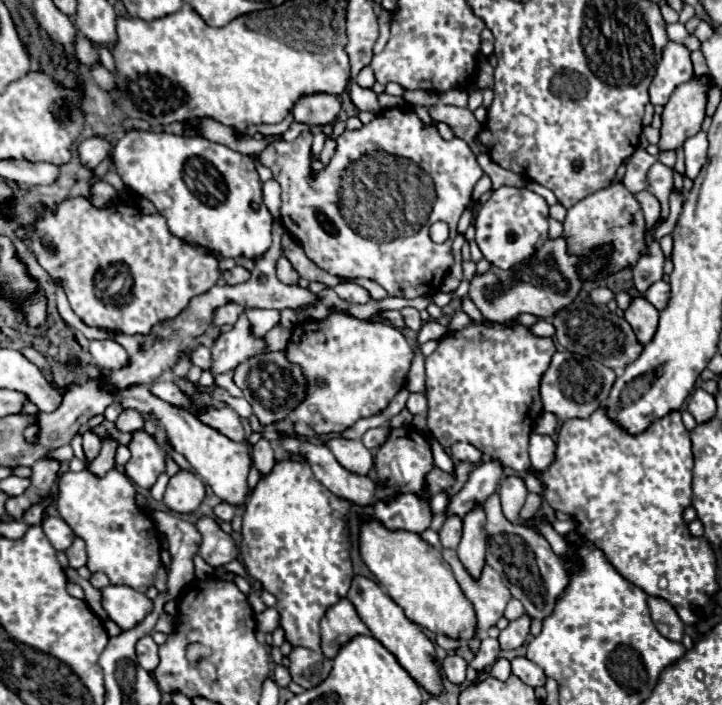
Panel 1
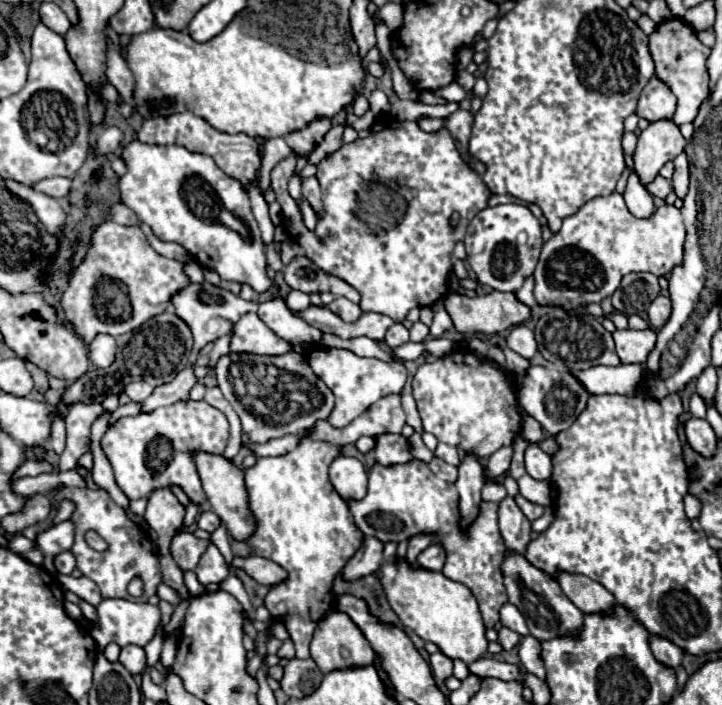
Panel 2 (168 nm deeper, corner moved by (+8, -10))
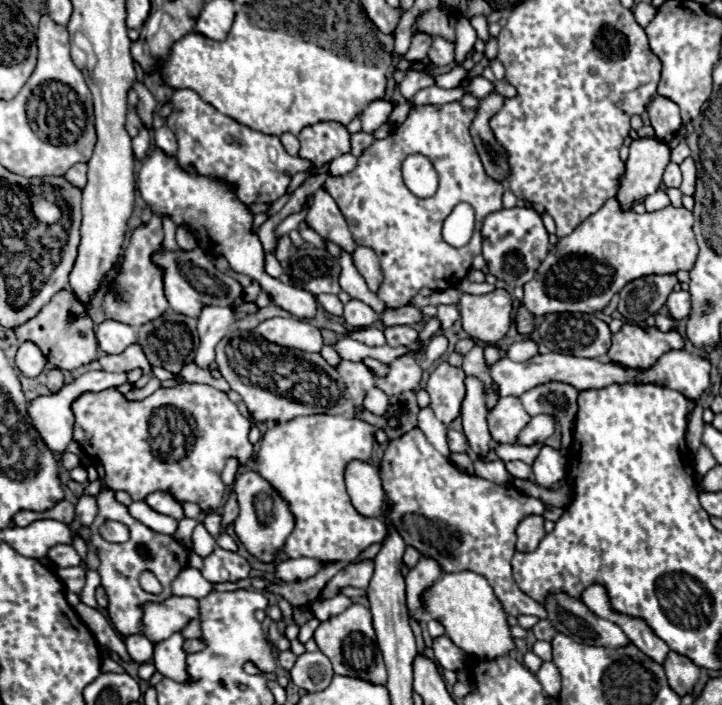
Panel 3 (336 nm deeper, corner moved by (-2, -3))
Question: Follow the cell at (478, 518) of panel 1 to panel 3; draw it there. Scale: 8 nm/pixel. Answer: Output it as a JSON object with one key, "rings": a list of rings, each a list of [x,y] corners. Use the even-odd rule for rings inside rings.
{"rings":[[[466,376],[464,384],[466,384],[466,396],[460,410],[464,434],[470,442],[470,448],[478,456],[486,456],[486,452],[490,450],[492,436],[486,424],[488,410],[484,404],[484,384],[476,376]]]}

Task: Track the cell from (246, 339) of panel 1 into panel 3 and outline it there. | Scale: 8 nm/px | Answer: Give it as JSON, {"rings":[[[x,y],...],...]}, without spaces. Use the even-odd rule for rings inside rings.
{"rings":[[[294,316],[288,318],[270,318],[264,320],[256,332],[264,336],[268,342],[286,346],[286,348],[296,348],[304,352],[320,352],[322,348],[322,334],[316,326],[310,322],[298,320]]]}

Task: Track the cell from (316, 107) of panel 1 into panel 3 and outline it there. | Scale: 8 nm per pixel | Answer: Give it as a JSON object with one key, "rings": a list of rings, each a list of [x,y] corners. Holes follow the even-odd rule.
{"rings":[[[320,122],[298,134],[298,156],[312,162],[312,170],[322,168],[334,158],[350,152],[350,132],[338,122]]]}

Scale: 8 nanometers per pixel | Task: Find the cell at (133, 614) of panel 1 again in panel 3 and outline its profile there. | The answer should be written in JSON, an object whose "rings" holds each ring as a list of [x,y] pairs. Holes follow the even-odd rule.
{"rings":[[[170,596],[162,604],[144,606],[144,634],[150,642],[166,640],[174,632],[182,632],[190,620],[198,618],[198,600],[186,596]]]}

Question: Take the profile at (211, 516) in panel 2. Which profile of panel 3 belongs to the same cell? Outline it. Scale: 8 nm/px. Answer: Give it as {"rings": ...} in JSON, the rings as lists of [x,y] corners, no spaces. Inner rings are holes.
{"rings":[[[210,512],[204,516],[202,524],[206,526],[206,530],[212,534],[212,536],[218,536],[222,532],[222,516],[216,514],[216,512]]]}

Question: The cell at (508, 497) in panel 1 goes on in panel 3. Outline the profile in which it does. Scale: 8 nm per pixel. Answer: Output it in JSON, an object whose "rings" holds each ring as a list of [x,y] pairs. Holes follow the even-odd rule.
{"rings":[[[528,516],[518,526],[518,552],[534,552],[540,540],[546,536],[544,532],[544,518],[542,516]]]}

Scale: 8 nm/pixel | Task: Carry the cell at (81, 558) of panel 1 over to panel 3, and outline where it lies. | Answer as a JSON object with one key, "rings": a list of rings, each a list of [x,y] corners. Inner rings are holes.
{"rings":[[[58,544],[58,546],[52,546],[48,550],[48,558],[56,564],[56,566],[78,566],[80,564],[80,556],[78,552],[72,548],[72,546],[66,546],[66,544]]]}

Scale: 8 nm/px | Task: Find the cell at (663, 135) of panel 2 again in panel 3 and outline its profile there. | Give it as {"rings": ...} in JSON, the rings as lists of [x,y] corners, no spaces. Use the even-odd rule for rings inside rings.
{"rings":[[[640,138],[630,144],[630,156],[626,160],[624,176],[620,176],[620,188],[616,192],[616,200],[620,200],[620,208],[632,208],[634,204],[642,204],[646,196],[656,192],[662,184],[662,172],[670,162],[670,144],[658,142],[656,138]]]}

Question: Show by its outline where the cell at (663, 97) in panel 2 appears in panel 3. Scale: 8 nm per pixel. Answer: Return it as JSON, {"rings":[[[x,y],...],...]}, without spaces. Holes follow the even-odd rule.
{"rings":[[[654,96],[654,100],[648,106],[648,116],[650,116],[650,124],[656,132],[656,140],[670,144],[682,126],[678,104],[674,104],[668,98]]]}

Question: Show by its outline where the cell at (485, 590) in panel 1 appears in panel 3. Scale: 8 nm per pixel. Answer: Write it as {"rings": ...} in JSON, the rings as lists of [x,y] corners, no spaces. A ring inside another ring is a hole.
{"rings":[[[412,428],[404,436],[392,440],[384,452],[380,466],[382,466],[380,476],[382,476],[384,490],[386,490],[382,522],[394,524],[408,546],[414,546],[424,558],[436,560],[440,564],[442,572],[472,570],[476,574],[482,574],[492,584],[506,614],[512,614],[512,616],[534,614],[538,618],[546,618],[546,610],[518,588],[518,584],[512,578],[512,566],[510,566],[510,560],[516,552],[516,528],[518,528],[520,520],[524,520],[526,516],[532,516],[532,514],[542,516],[546,512],[546,506],[542,500],[520,494],[512,484],[498,486],[476,474],[458,470],[448,458],[444,458],[426,440],[426,436],[422,434],[420,428]]]}

